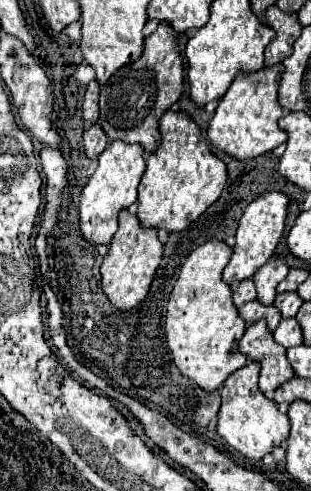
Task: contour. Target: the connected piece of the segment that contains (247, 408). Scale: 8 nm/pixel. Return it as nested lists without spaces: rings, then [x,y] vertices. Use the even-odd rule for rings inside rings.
[[[249,362],[247,366],[239,368],[225,380],[221,390],[221,408],[217,420],[217,434],[249,460],[261,460],[265,454],[271,454],[273,448],[279,446],[289,436],[289,418],[279,412],[275,402],[267,400],[259,392],[257,378],[259,378],[259,364]]]

